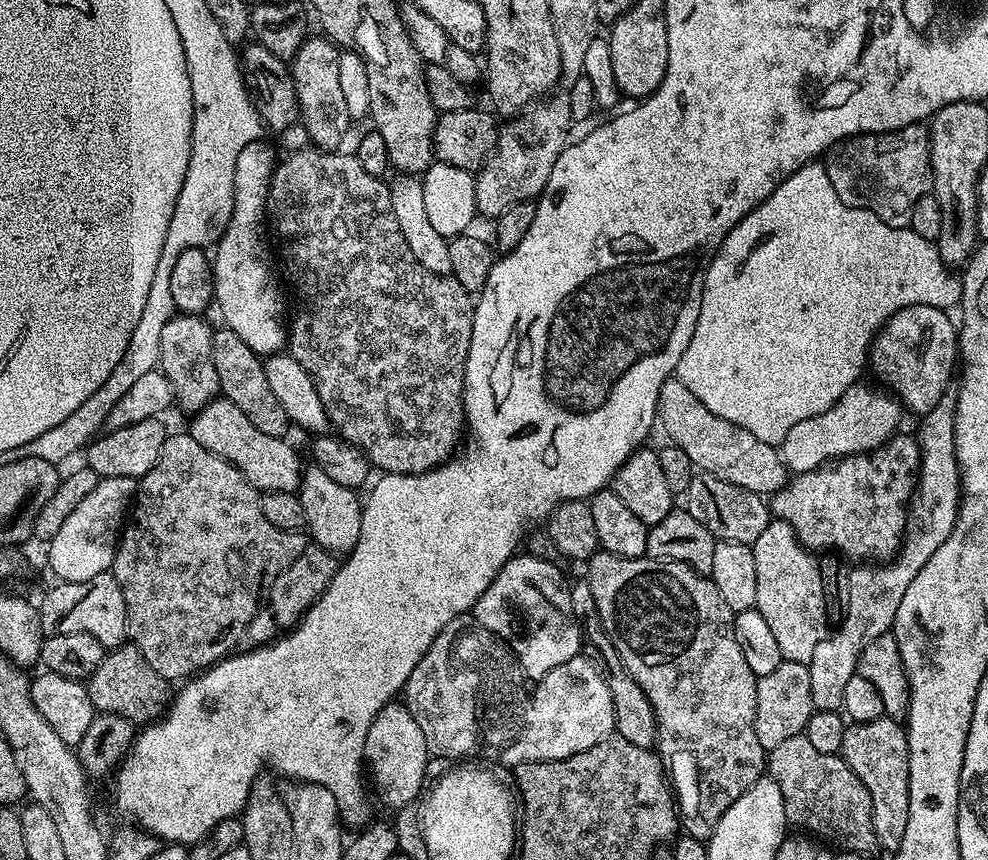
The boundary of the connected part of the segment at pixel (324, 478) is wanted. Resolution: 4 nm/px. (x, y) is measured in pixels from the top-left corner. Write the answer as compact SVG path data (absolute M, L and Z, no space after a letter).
M308 466L303 469L298 495L302 502L304 528L311 543L333 554L347 554L362 534L362 500L353 489L333 482L321 468Z

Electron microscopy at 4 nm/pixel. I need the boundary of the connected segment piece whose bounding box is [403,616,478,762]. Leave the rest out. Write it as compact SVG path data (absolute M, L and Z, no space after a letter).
M460 616L454 618L434 638L430 650L414 666L408 681L404 683L403 695L408 696L406 707L417 720L426 740L429 757L445 756L452 762L460 762L478 747L478 741L472 737L472 680L448 668L448 640L452 640L452 632L460 625Z

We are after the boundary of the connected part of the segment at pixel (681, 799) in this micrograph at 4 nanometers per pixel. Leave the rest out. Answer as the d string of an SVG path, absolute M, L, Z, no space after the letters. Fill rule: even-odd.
M597 550L587 559L586 567L588 567L586 579L590 586L590 594L594 594L594 606L598 606L598 618L602 618L602 626L606 630L614 650L620 655L620 661L624 663L624 668L634 678L634 682L638 682L638 686L642 686L642 690L654 710L656 719L654 748L672 785L672 794L676 797L676 806L680 813L681 829L696 840L707 841L714 826L718 826L725 810L734 806L734 802L738 802L738 798L742 798L742 794L746 794L746 790L750 790L750 786L754 786L754 782L758 782L766 772L766 750L762 746L762 742L758 742L758 734L754 734L758 678L746 663L746 657L742 654L742 646L738 646L738 638L734 638L734 613L730 610L730 606L726 606L722 594L718 594L718 586L714 586L712 579L705 573L695 572L682 562L649 560L644 556L622 558L614 555L613 552Z

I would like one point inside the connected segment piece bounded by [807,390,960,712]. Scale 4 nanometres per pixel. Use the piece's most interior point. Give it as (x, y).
(874, 592)

